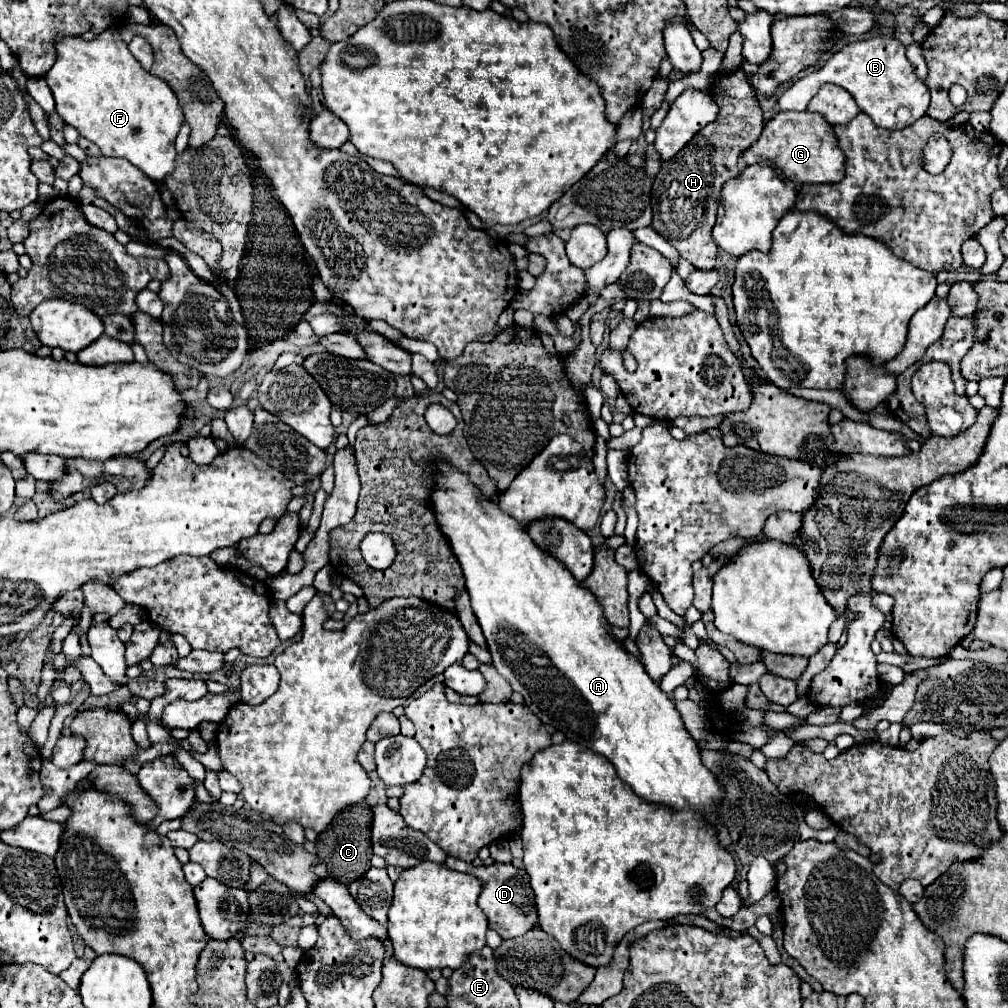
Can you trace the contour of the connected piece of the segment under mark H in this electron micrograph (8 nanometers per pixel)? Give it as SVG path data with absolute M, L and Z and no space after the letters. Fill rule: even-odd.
M744 70L718 76L712 90L714 100L720 104L716 122L698 132L694 140L690 140L690 144L678 152L678 156L662 162L656 182L652 184L652 228L666 238L696 270L714 270L718 246L712 238L712 228L716 222L720 190L726 180L738 176L738 156L750 144L754 144L754 140L758 140L764 128L758 100Z

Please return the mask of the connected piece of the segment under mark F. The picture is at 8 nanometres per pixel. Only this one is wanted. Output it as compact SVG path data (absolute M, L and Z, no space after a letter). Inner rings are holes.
M116 28L98 34L94 40L62 38L56 44L58 58L44 76L54 92L56 112L74 126L80 136L92 140L104 156L118 156L132 162L154 182L174 172L174 140L184 124L184 114L172 88L140 68Z

